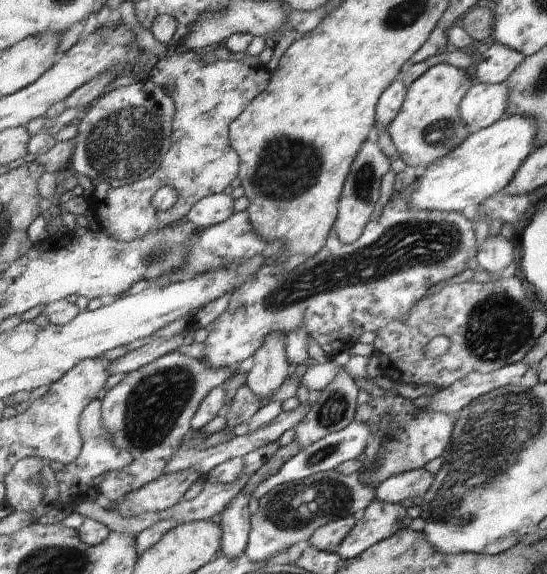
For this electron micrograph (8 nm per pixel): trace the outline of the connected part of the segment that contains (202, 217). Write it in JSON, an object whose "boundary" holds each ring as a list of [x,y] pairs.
{"boundary":[[[216,193],[197,202],[187,214],[187,220],[205,229],[227,221],[234,213],[234,199],[230,195]]]}

